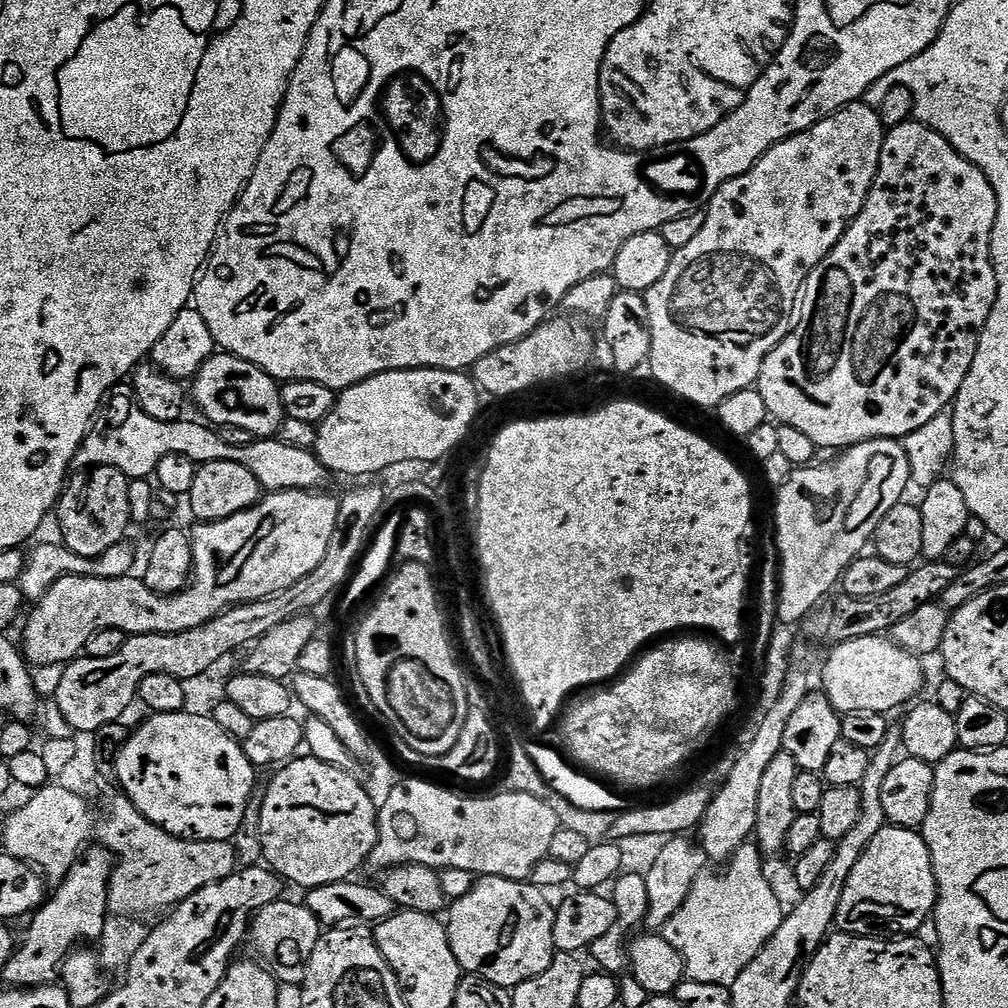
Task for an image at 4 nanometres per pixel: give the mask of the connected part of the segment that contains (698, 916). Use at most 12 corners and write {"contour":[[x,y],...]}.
{"contour":[[745,842],[662,934],[687,979],[731,986],[786,908]]}

